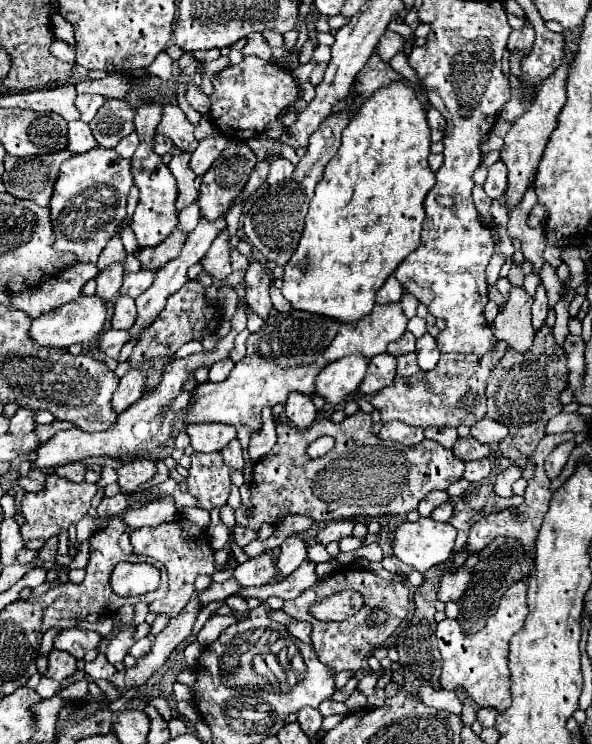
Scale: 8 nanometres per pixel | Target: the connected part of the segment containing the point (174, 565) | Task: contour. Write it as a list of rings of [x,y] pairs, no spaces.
[[[179,518],[173,524],[161,524],[157,528],[139,528],[131,534],[131,544],[135,548],[135,554],[153,556],[155,560],[167,566],[169,592],[165,594],[163,600],[149,604],[149,612],[155,612],[155,614],[167,614],[171,618],[177,616],[183,610],[183,606],[189,602],[191,594],[195,592],[195,586],[193,586],[195,578],[199,574],[211,576],[213,572],[217,572],[217,566],[213,562],[213,548],[209,544],[205,530],[201,530],[199,526],[191,524],[185,518]]]

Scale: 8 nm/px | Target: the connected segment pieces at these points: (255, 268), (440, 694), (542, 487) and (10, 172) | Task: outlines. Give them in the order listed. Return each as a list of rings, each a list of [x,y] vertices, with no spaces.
[[[251,262],[245,272],[245,284],[247,284],[245,302],[255,314],[267,318],[271,310],[271,298],[269,298],[271,276],[267,274],[267,268],[261,262]]]
[[[423,684],[423,686],[419,686],[419,696],[427,706],[443,708],[443,710],[451,710],[455,714],[461,714],[461,702],[455,696],[455,692],[451,692],[451,690],[435,688],[431,684]]]
[[[559,434],[559,436],[545,436],[541,442],[539,442],[539,448],[533,452],[533,460],[535,460],[535,466],[537,466],[537,472],[533,476],[533,480],[529,480],[527,484],[527,490],[525,490],[525,502],[519,506],[519,508],[507,508],[507,510],[501,510],[497,512],[495,516],[493,514],[487,514],[483,516],[473,528],[471,528],[471,534],[469,534],[469,542],[467,542],[467,550],[469,554],[473,552],[479,552],[483,550],[493,538],[497,536],[513,536],[517,538],[527,550],[531,550],[535,546],[535,538],[537,538],[537,532],[539,532],[539,526],[541,526],[541,520],[549,508],[549,498],[551,498],[551,480],[547,478],[545,470],[543,470],[543,462],[545,458],[551,454],[551,450],[555,450],[559,444],[571,440],[575,434]]]
[[[67,148],[33,158],[17,158],[7,154],[3,184],[7,192],[17,198],[27,198],[41,206],[49,206],[59,168],[67,158],[71,158]]]

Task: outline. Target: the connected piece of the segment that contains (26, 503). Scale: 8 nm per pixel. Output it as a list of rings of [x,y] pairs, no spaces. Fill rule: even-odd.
[[[49,474],[49,482],[45,484],[45,490],[35,494],[25,494],[21,500],[21,514],[25,516],[25,524],[19,528],[21,538],[25,542],[29,540],[49,540],[51,536],[59,536],[61,530],[69,530],[69,526],[77,524],[83,516],[87,516],[91,508],[91,498],[95,496],[97,486],[89,482],[73,484],[69,480],[59,478],[57,474]]]

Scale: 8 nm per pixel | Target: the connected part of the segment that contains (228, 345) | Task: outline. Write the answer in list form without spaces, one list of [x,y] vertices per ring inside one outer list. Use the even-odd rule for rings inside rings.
[[[239,306],[233,320],[231,320],[231,330],[227,336],[219,338],[215,350],[211,352],[199,352],[195,356],[189,358],[181,358],[181,360],[173,360],[169,364],[165,364],[163,374],[161,374],[161,382],[145,396],[139,398],[133,406],[129,406],[127,410],[123,410],[115,424],[111,424],[107,430],[101,432],[85,432],[81,428],[71,428],[71,430],[59,430],[49,442],[41,444],[37,448],[37,456],[33,460],[35,468],[41,468],[45,472],[51,472],[57,466],[63,466],[67,462],[81,462],[85,458],[99,458],[99,456],[107,456],[107,458],[135,458],[137,454],[151,454],[157,452],[161,446],[167,444],[167,440],[173,436],[173,424],[177,420],[177,412],[169,410],[169,402],[179,396],[181,392],[185,392],[185,382],[189,378],[195,376],[195,372],[203,366],[203,368],[211,368],[217,360],[229,358],[229,352],[233,350],[235,344],[235,336],[245,330],[245,322],[247,322],[247,308]]]

